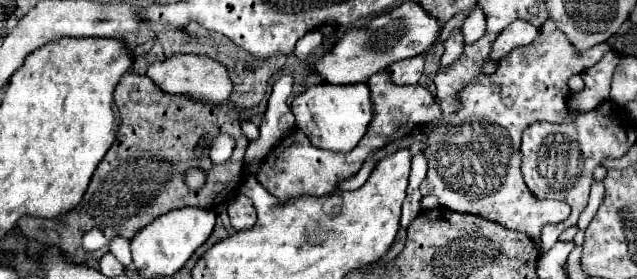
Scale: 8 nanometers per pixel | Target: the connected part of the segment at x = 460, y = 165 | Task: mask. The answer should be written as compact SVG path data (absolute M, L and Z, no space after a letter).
M547 20L543 28L539 30L537 38L529 46L515 48L499 62L499 68L493 76L481 76L481 80L473 80L469 88L461 90L459 96L459 112L451 120L451 124L457 124L449 130L445 130L449 124L439 124L423 134L427 148L427 176L421 182L421 194L435 194L443 208L449 208L453 212L465 212L465 214L477 214L485 220L493 220L509 230L525 232L529 238L535 238L541 234L541 228L545 224L561 222L569 216L569 206L559 200L537 200L529 188L523 182L521 176L521 152L519 152L519 138L523 130L531 122L563 122L567 118L567 98L569 98L569 86L567 80L573 74L581 74L593 64L597 64L605 52L609 52L609 44L597 44L589 48L583 54L577 54L575 48L569 44L567 36L563 32L557 32L553 20Z

